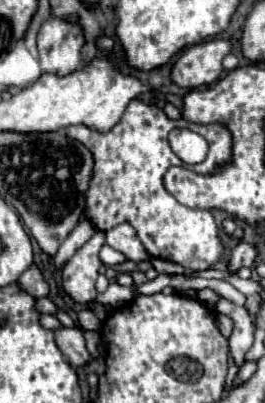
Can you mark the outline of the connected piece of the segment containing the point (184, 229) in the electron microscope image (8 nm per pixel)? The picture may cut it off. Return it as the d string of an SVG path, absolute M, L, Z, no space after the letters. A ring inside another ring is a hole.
M139 100L129 102L123 118L107 132L95 132L87 126L69 126L65 136L79 140L93 154L93 178L85 194L85 216L89 222L107 232L113 226L127 220L135 228L137 236L153 258L171 260L187 270L207 270L221 256L223 244L219 240L219 226L209 210L193 210L183 206L163 186L163 174L169 166L185 166L197 174L211 174L219 164L231 158L231 134L221 124L199 126L183 118L169 120L163 110ZM173 128L189 128L209 142L209 154L205 162L189 166L185 164L167 142L167 134Z

